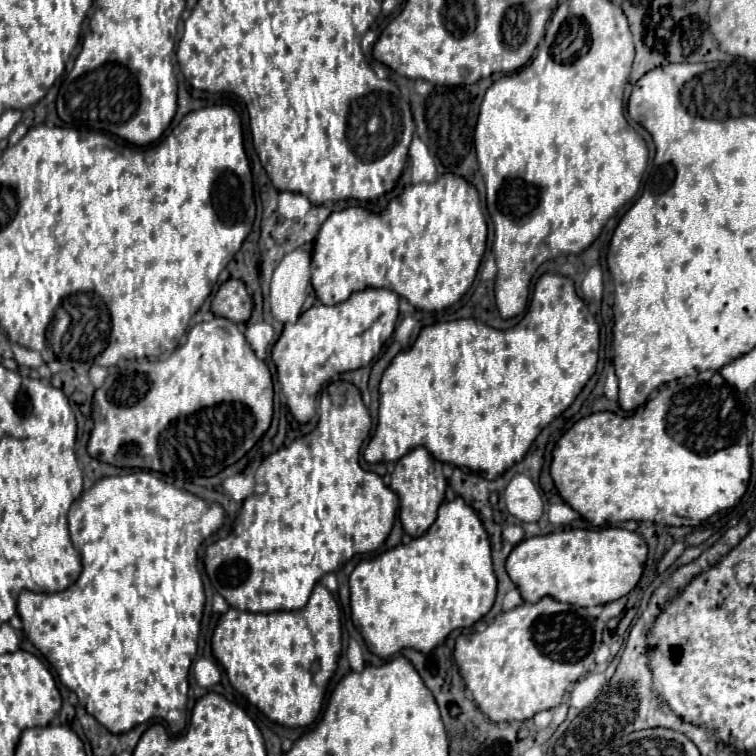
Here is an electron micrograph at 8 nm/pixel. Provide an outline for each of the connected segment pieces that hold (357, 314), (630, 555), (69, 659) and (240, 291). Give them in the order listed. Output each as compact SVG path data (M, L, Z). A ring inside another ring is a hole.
M365 288L363 292L353 292L347 300L335 306L315 302L297 322L283 326L271 356L277 366L281 390L297 422L309 422L315 416L315 404L323 384L329 384L341 372L357 370L377 358L395 330L397 316L399 296L393 290Z
M625 528L561 532L521 540L507 558L507 574L519 588L525 602L539 602L543 596L575 606L597 606L613 602L635 588L647 560L647 544L639 534Z
M137 470L133 474L125 476L107 476L97 480L87 492L83 492L69 508L69 532L73 546L79 550L83 558L83 572L79 580L69 586L67 590L53 592L53 594L37 594L23 590L17 598L17 614L23 622L23 632L29 636L29 640L35 644L35 648L47 658L47 662L55 668L59 674L59 680L71 688L79 690L80 704L86 709L91 716L95 716L109 732L119 734L119 732L129 732L133 726L147 722L151 718L167 720L171 732L183 732L187 726L187 700L189 690L189 666L197 654L197 636L199 636L199 622L203 614L203 604L205 604L205 594L203 594L203 582L201 574L197 570L197 548L201 542L211 536L215 530L221 528L225 522L225 512L219 504L209 504L203 498L179 490L173 484L167 484L159 478L155 478L147 470Z
M235 278L223 282L211 302L211 312L215 316L223 316L233 322L247 322L251 316L251 308L253 300L247 294L245 284Z

